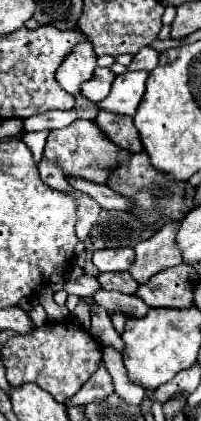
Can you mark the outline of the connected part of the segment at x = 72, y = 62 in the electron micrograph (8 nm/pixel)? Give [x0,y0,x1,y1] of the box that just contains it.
[55,42,97,94]

